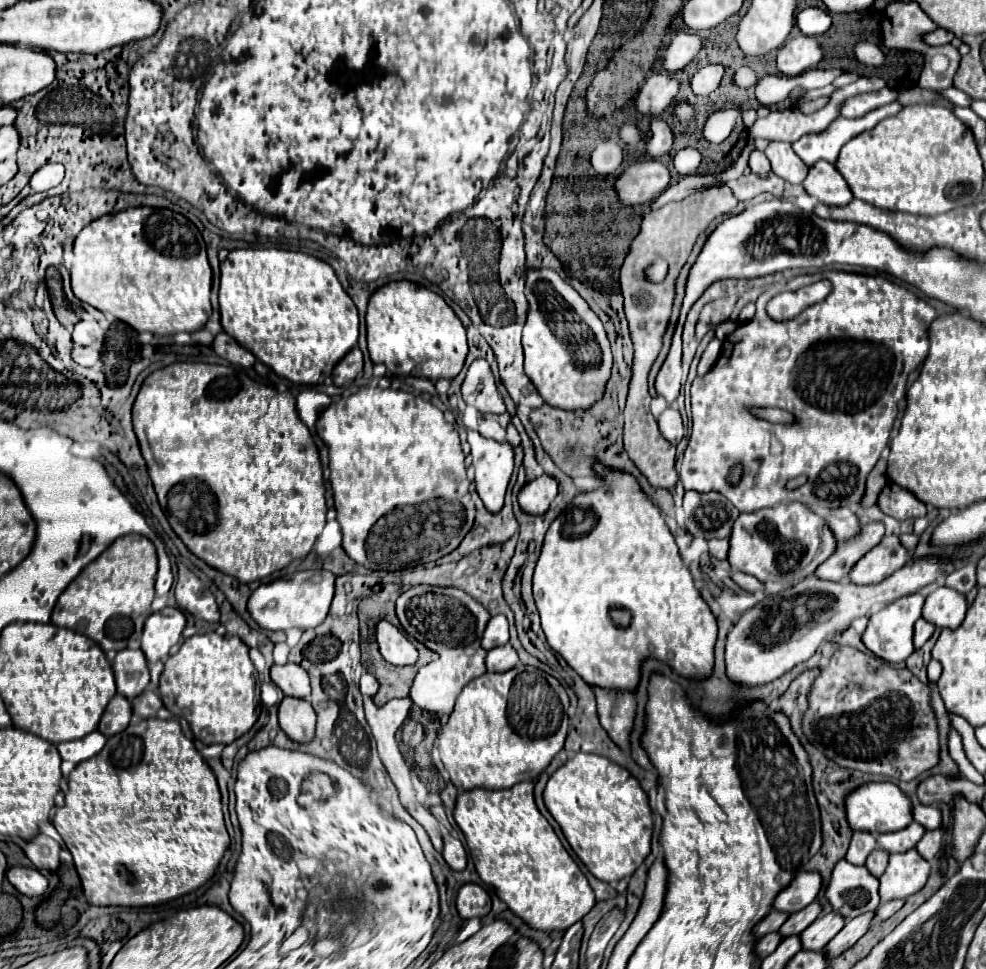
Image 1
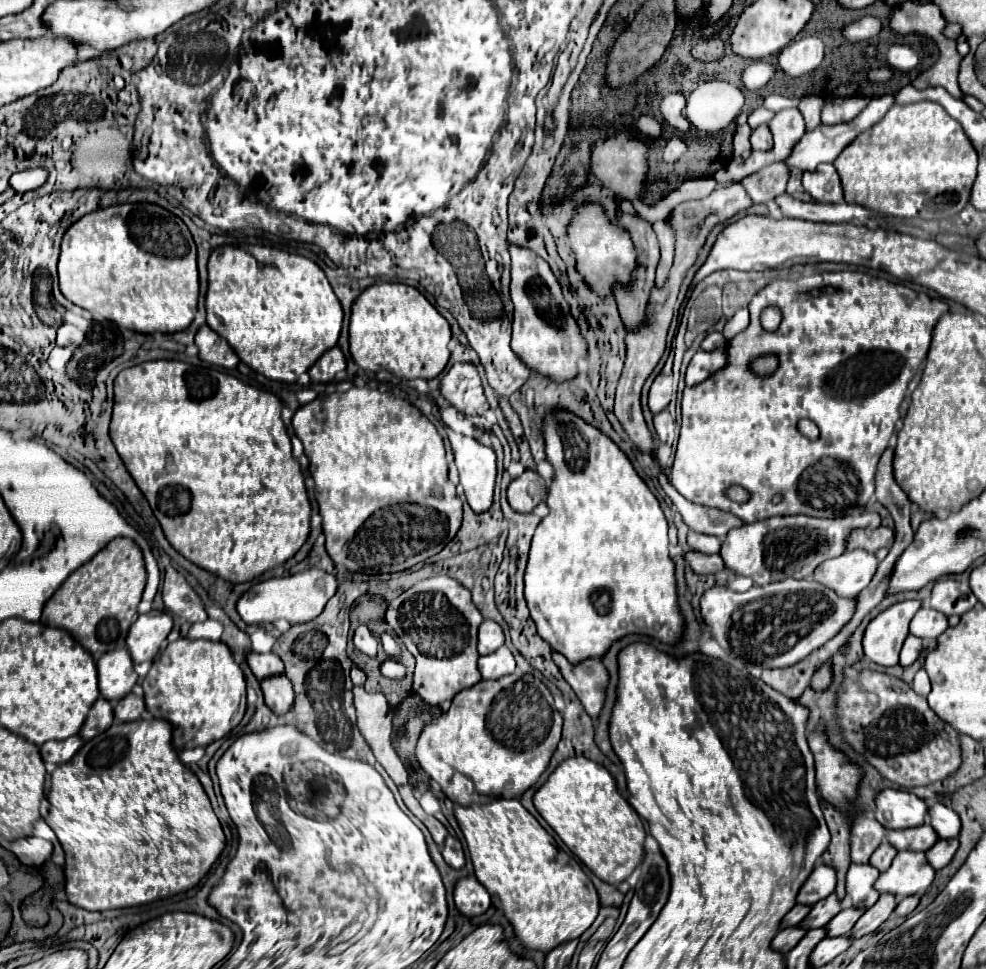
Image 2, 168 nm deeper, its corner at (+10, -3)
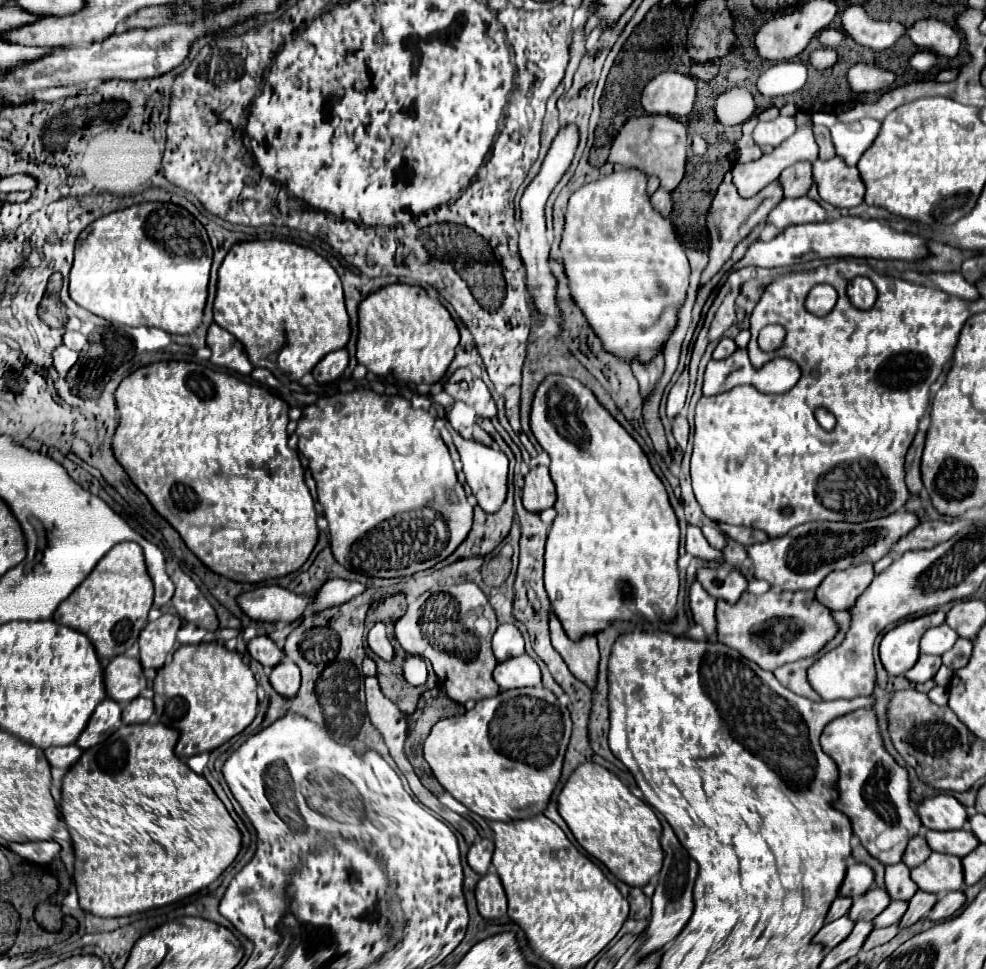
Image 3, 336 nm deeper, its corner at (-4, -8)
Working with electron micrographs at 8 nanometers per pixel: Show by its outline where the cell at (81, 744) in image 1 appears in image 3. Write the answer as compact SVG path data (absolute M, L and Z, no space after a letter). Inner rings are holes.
M69 744L69 746L61 746L61 748L47 748L45 756L49 760L51 770L54 767L69 770L69 766L81 756L81 752L79 752L79 748L75 748L75 744Z

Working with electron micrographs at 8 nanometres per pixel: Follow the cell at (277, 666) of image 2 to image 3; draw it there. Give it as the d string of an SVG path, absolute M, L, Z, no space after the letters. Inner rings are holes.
M257 636L257 638L253 638L251 642L247 642L247 650L267 670L271 670L275 664L279 664L283 660L283 652L275 646L275 642L269 636Z

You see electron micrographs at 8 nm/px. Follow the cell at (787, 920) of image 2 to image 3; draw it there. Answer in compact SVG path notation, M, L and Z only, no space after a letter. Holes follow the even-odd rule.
M839 896L833 904L831 904L831 908L829 908L829 914L827 914L827 920L837 920L837 918L841 918L841 916L845 916L847 912L849 912L849 908L851 908L851 898L843 898L843 896Z

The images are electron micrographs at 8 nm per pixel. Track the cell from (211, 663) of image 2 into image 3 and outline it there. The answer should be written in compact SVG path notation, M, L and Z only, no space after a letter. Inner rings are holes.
M215 642L179 646L173 652L173 660L157 670L153 682L159 722L179 730L175 754L185 760L185 756L211 752L243 732L255 718L257 708L257 682L253 680L253 672L241 662L237 652L229 652Z

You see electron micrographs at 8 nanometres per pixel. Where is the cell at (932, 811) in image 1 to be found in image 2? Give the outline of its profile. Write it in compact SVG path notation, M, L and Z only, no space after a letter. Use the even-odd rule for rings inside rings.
M937 803L937 805L929 807L927 815L929 815L929 825L935 829L935 833L941 839L957 837L957 831L959 831L961 823L957 819L957 813L953 813L953 809L949 805Z

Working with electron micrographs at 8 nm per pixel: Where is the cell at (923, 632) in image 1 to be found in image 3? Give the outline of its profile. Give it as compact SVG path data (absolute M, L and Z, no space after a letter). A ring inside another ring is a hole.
M921 654L917 664L905 672L905 678L911 680L911 682L927 682L931 680L937 670L941 666L941 658L939 656L927 656L927 654Z

